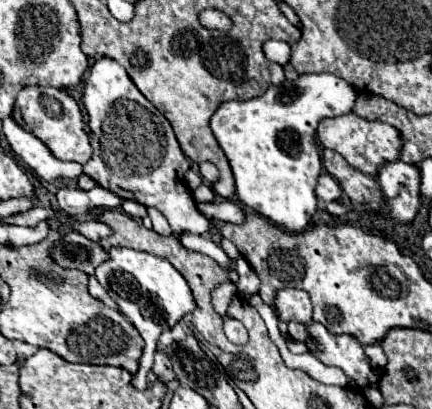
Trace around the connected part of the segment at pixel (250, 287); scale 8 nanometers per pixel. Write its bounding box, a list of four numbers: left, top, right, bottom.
[235,256,259,296]

